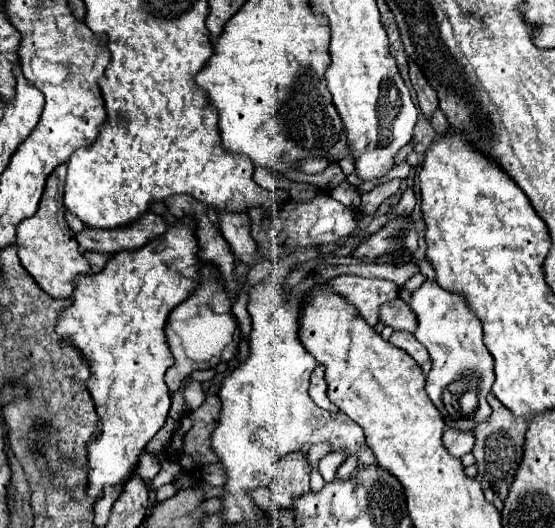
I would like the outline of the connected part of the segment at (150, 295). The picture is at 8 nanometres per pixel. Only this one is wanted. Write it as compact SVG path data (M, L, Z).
M175 224L163 236L147 242L143 248L133 252L115 254L103 272L81 276L75 284L71 306L59 316L59 336L75 344L87 360L91 360L91 396L101 420L101 434L93 440L89 452L89 486L87 495L99 500L107 486L119 488L133 474L139 454L147 442L163 428L169 408L171 394L163 380L167 368L173 364L169 352L165 324L169 312L181 304L199 284L197 260L195 260L195 236L191 236L191 224Z

